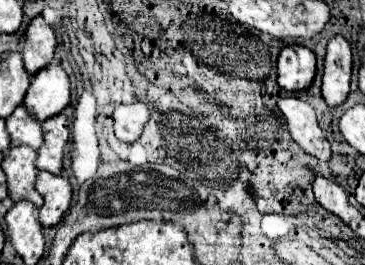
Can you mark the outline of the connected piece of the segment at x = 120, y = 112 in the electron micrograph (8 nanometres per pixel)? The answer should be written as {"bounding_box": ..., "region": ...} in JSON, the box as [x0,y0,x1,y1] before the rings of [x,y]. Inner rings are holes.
{"bounding_box":[113,102,151,142],"region":[[[145,102],[117,106],[113,112],[115,136],[123,142],[135,142],[141,138],[145,124],[151,118],[151,108]]]}

